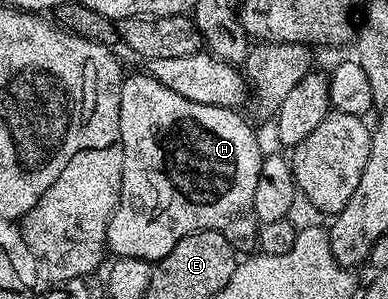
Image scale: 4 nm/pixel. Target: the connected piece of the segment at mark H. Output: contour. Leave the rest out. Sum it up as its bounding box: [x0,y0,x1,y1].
[106,74,264,262]

